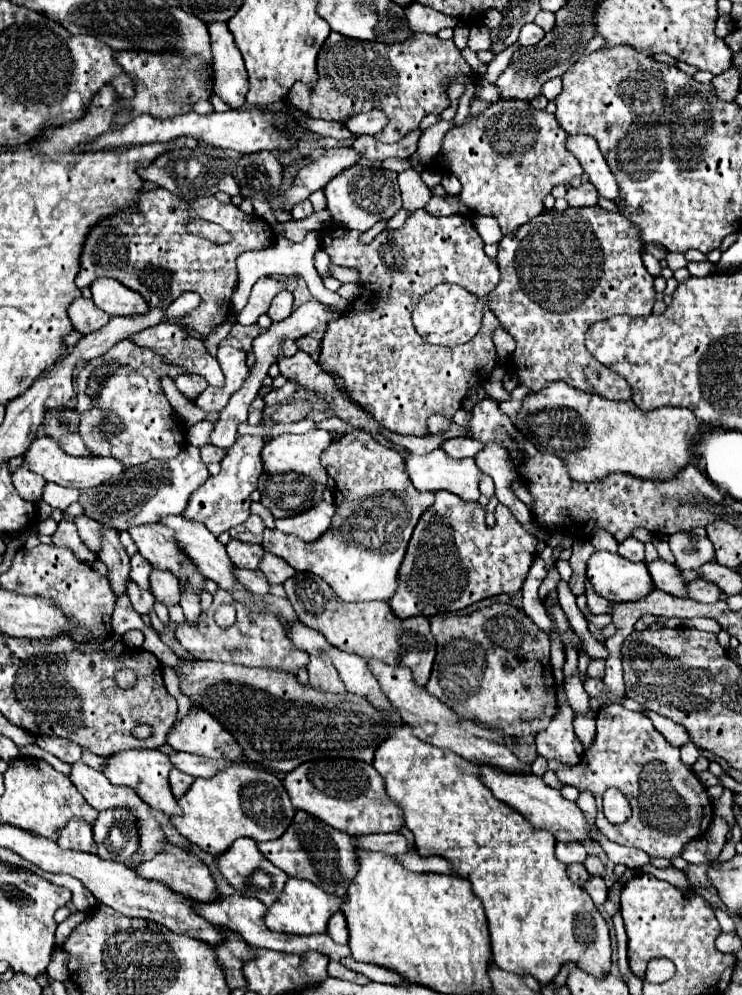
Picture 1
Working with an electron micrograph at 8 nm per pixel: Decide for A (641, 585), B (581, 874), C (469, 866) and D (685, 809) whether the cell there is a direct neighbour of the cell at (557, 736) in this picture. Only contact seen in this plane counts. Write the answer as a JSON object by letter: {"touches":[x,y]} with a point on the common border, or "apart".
{"A":"apart","B":"apart","C":"apart","D":{"touches":[579,759]}}

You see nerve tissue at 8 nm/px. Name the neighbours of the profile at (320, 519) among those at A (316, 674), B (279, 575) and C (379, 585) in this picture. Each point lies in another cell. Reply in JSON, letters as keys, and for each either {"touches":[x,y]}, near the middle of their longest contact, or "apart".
{"A":"apart","B":"apart","C":{"touches":[314,540]}}

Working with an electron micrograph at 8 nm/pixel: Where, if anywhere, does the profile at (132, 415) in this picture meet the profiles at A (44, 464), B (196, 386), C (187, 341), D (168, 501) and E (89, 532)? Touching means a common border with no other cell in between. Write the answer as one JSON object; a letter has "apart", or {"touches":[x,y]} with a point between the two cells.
{"A":{"touches":[112,456]},"B":{"touches":[179,376]},"C":{"touches":[159,354]},"D":{"touches":[160,459]},"E":"apart"}

